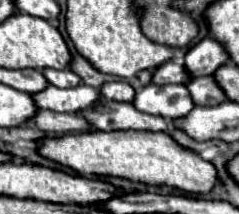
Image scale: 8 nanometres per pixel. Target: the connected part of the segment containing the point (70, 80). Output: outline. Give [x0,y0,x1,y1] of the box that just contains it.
[42,69,80,87]

